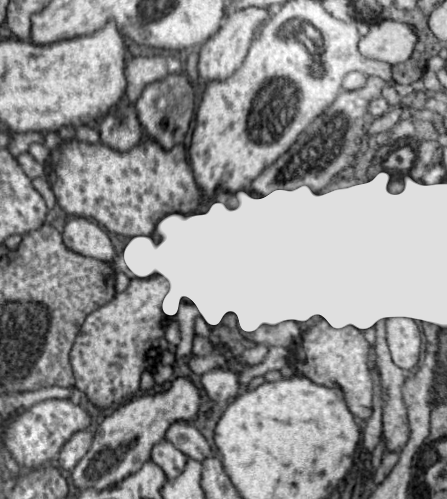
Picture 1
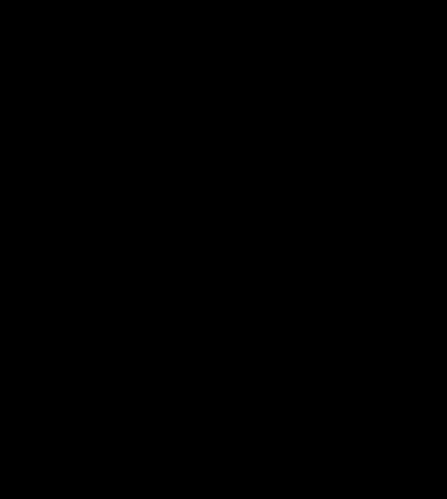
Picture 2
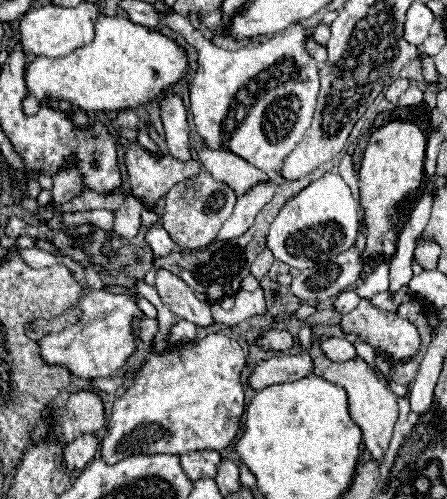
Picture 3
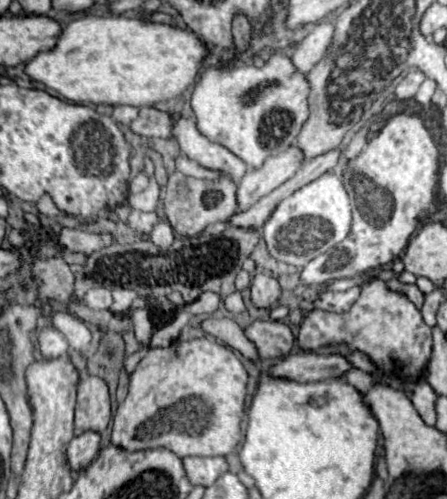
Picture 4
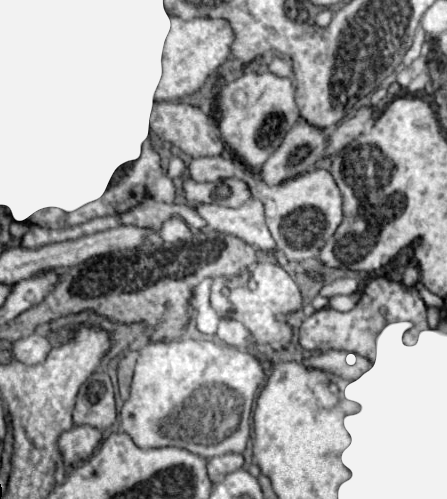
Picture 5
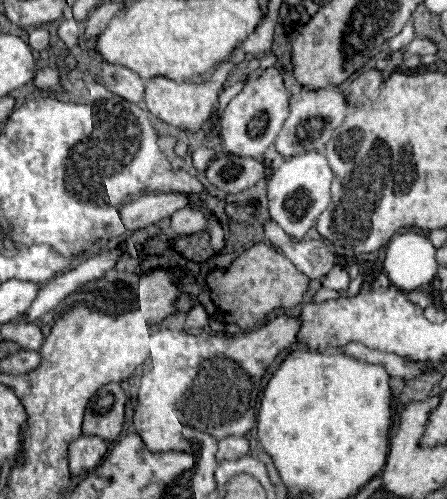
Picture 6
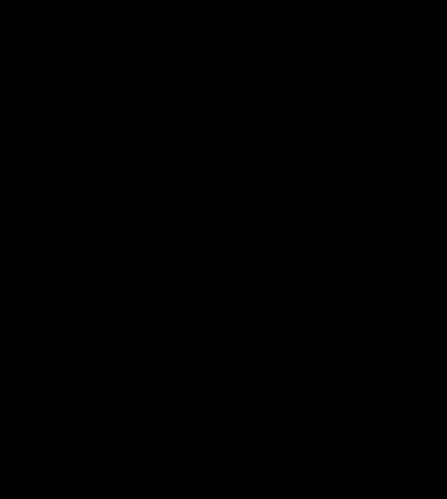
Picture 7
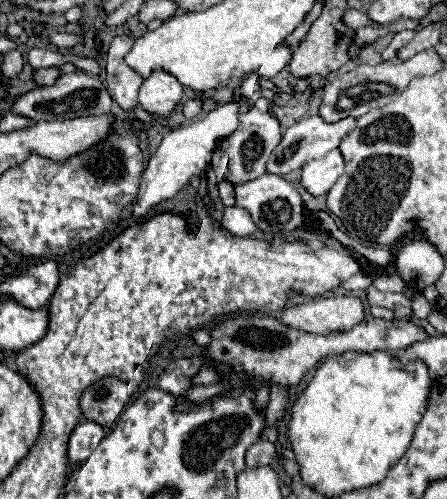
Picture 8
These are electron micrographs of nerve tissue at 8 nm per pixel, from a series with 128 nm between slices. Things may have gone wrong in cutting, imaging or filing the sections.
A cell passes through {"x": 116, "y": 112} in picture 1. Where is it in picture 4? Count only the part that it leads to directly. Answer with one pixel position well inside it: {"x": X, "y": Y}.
{"x": 123, "y": 114}

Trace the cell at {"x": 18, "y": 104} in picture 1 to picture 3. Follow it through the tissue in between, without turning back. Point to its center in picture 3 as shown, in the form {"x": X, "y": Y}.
{"x": 123, "y": 67}

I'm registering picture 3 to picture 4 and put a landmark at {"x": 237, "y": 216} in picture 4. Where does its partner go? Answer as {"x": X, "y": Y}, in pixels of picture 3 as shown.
{"x": 245, "y": 217}

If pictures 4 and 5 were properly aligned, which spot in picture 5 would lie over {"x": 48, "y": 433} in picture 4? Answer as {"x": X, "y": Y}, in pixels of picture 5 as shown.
{"x": 39, "y": 427}

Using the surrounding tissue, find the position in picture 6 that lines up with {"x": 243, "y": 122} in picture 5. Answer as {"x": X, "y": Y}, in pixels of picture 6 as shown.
{"x": 240, "y": 108}

